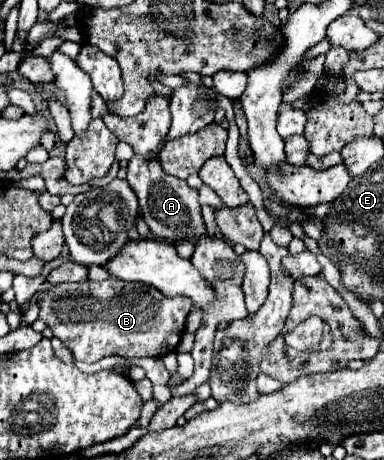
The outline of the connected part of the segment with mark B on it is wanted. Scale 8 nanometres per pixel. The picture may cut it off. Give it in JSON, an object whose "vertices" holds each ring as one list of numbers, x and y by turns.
{"vertices":[[116,277,106,281,82,281,82,283,58,283,38,297,40,313,38,317,52,329,54,337,58,337,78,361,94,363,108,355,124,355,124,357,162,357,168,351,174,351,182,333,184,319,190,313,190,299,184,297,164,297,156,287,144,283,128,283]]}

